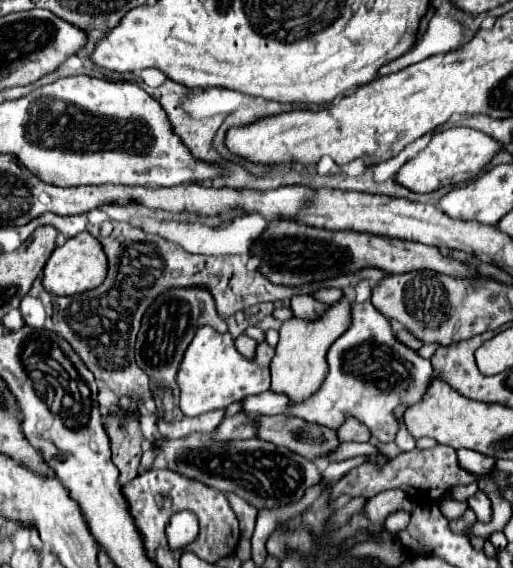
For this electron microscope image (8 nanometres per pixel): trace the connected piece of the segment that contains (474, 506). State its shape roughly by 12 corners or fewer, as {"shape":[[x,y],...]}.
{"shape":[[484,491],[468,499],[480,523],[492,517],[492,503]]}

